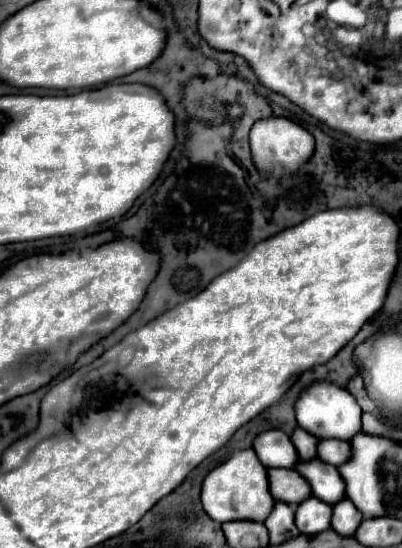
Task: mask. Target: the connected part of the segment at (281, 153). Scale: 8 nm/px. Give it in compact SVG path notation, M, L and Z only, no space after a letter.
M268 117L268 119L260 119L254 123L250 131L250 149L252 149L256 167L260 167L264 177L272 179L272 177L280 177L284 171L294 169L288 165L304 163L314 151L314 137L302 125L286 117Z

